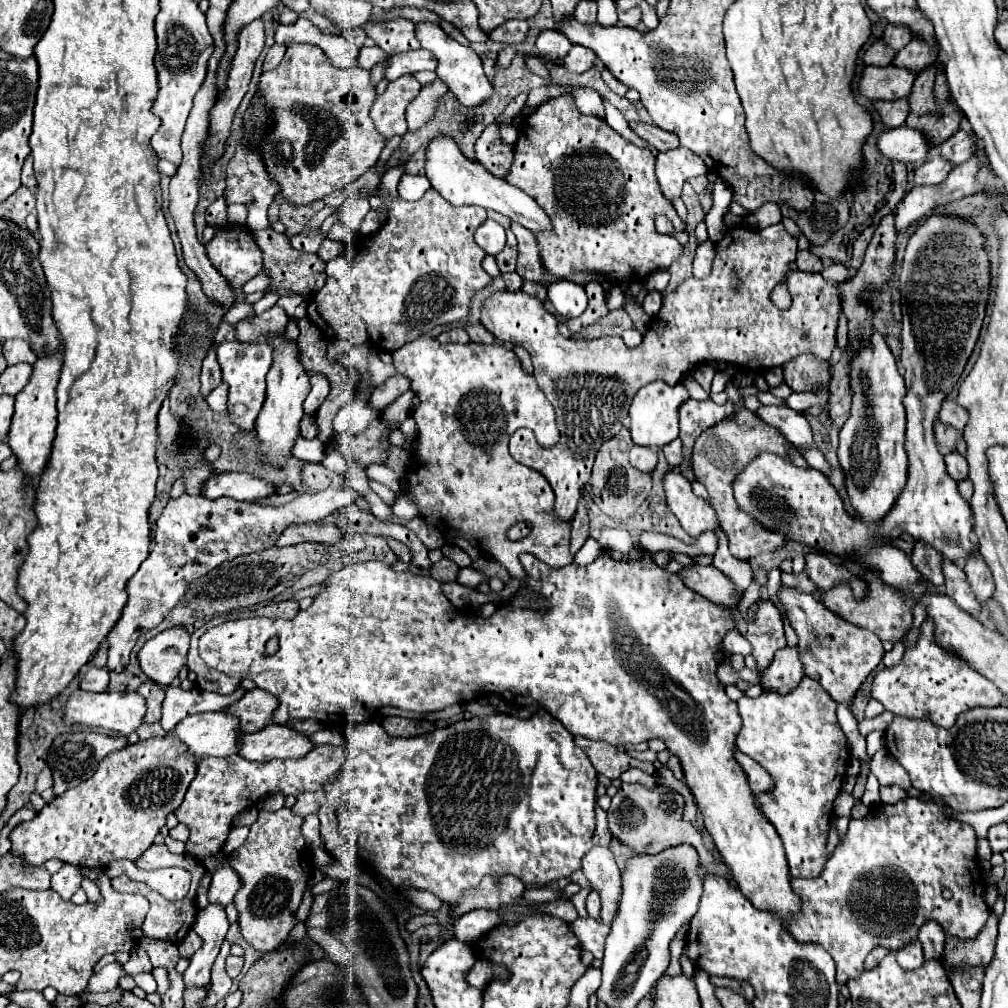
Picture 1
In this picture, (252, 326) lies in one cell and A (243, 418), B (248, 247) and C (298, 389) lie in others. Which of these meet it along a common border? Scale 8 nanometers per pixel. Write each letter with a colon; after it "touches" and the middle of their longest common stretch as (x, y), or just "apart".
A: touches (252, 342)
B: apart
C: touches (274, 334)

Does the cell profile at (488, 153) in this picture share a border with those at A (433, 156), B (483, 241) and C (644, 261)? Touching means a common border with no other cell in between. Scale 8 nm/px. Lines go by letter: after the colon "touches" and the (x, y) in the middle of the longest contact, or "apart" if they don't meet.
A: touches (487, 170)
B: apart
C: touches (511, 162)

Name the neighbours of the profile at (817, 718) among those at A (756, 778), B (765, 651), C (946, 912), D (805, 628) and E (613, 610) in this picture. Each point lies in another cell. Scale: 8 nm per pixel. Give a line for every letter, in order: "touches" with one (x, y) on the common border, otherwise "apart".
A: touches (761, 767)
B: apart
C: touches (812, 877)
D: touches (822, 687)
E: touches (776, 832)

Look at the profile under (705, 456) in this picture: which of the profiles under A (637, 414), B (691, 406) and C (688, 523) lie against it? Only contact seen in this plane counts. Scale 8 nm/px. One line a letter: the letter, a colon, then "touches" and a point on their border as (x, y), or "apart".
A: apart
B: touches (703, 431)
C: touches (715, 513)

